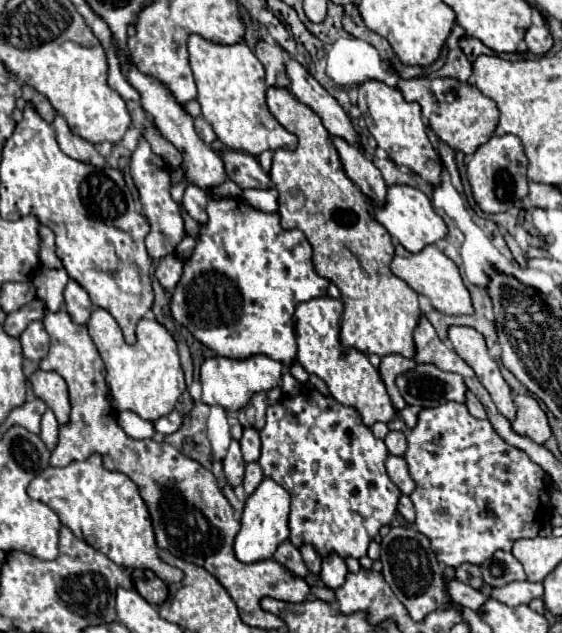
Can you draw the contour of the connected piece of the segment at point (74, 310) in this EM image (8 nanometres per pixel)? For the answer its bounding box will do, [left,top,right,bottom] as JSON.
[64,281,94,325]

